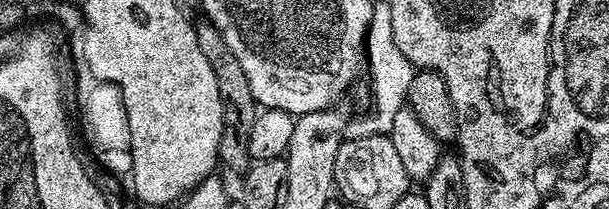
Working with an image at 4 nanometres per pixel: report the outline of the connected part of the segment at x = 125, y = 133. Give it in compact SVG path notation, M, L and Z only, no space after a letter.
M81 64L75 70L76 98L77 106L81 109L81 126L85 129L85 142L89 145L88 153L93 161L118 179L128 179L133 172L133 153L121 89L110 82L101 82L84 64Z

